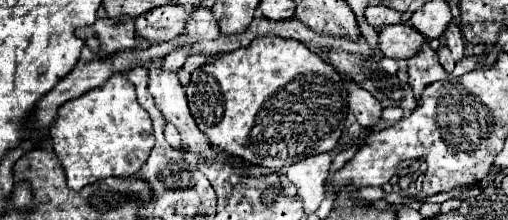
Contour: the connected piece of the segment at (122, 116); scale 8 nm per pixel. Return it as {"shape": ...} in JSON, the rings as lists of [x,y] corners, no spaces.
{"shape":[[[120,72],[112,74],[102,86],[62,104],[50,128],[50,138],[72,190],[82,190],[86,184],[110,176],[132,176],[142,168],[154,146],[152,120],[138,104],[134,86]]]}

